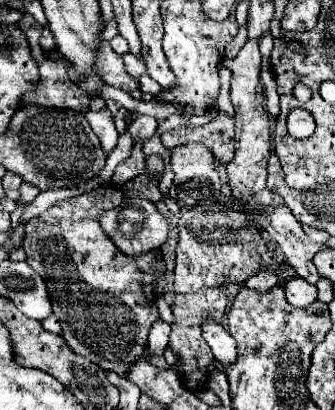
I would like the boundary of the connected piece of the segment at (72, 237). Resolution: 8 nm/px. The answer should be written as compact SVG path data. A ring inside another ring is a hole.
M99 186L81 196L57 202L55 206L51 206L49 210L31 218L25 224L23 250L27 254L27 264L35 272L39 272L47 284L53 314L61 320L61 336L67 342L67 346L79 356L97 364L105 372L127 376L137 358L145 356L149 328L159 318L153 288L157 276L165 270L165 262L157 258L157 250L149 252L147 256L137 256L137 260L133 260L123 252L117 252L117 248L113 248L113 242L97 224L97 216L101 216L101 212L105 210L117 208L121 202L123 192L113 186Z

